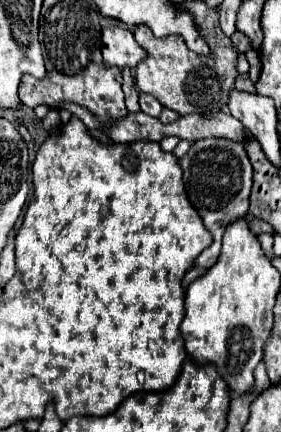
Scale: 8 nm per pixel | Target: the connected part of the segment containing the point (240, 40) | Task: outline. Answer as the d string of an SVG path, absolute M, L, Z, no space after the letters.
M234 32L234 34L230 36L230 42L232 42L232 46L236 46L238 54L244 54L248 48L252 48L252 46L250 46L250 40L248 40L244 34L240 34L240 32Z

